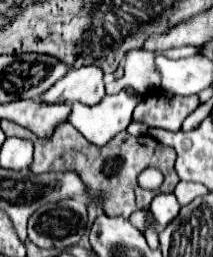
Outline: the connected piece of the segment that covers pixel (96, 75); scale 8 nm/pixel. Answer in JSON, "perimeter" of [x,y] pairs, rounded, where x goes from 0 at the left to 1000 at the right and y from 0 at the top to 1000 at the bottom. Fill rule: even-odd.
{"perimeter":[[[423,253],[423,261],[376,261],[319,276],[244,346],[188,370],[197,401],[460,401],[488,385],[488,315],[479,315],[479,268]]]}

